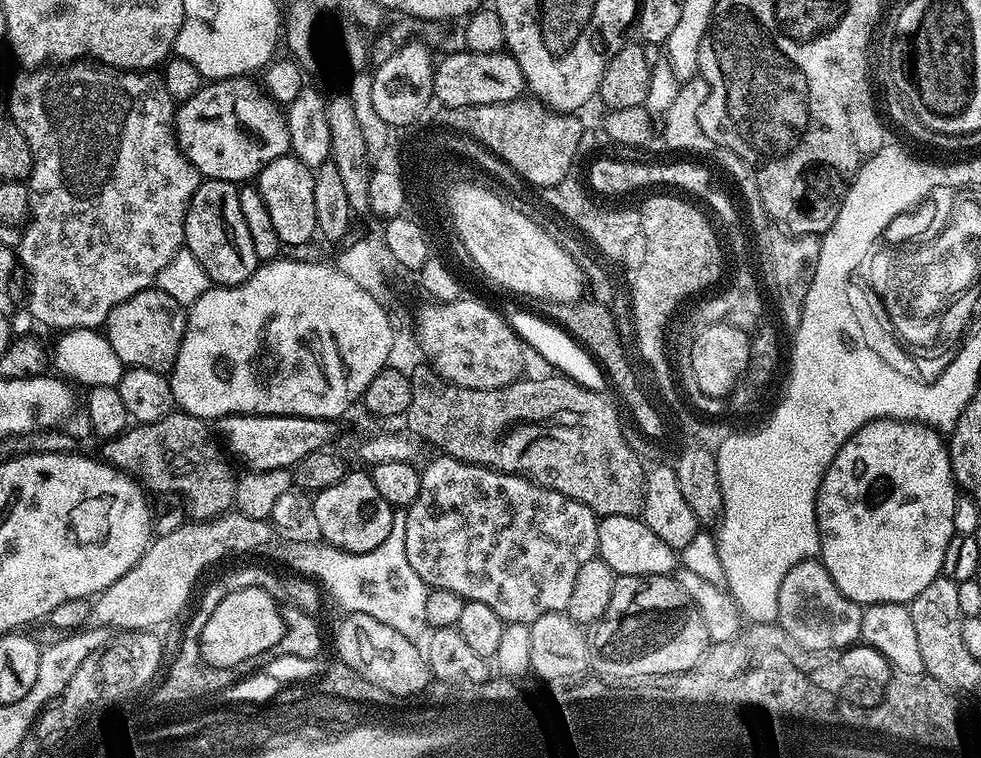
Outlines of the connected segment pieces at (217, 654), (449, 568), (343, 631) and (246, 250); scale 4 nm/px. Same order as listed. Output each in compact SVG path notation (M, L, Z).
M246 585L226 594L206 621L200 638L201 658L210 667L234 667L245 658L277 646L285 631L282 608L276 599L265 588Z
M437 455L437 460L432 460L428 465L423 465L420 473L420 489L418 490L418 498L414 498L414 502L404 512L406 518L406 558L410 558L410 566L414 566L414 574L418 574L418 578L422 578L422 582L428 585L429 589L441 588L442 590L454 590L454 594L458 594L463 600L473 600L474 602L486 602L486 606L490 606L490 610L494 610L494 614L498 614L498 618L502 618L505 624L526 624L531 626L535 620L542 618L542 614L547 612L563 612L567 609L570 602L570 594L574 587L574 578L578 574L578 570L584 563L590 562L597 555L596 547L598 546L598 517L596 513L590 510L590 506L582 506L582 502L574 502L570 498L566 498L562 494L558 494L549 488L538 486L532 480L527 480L525 476L511 476L509 472L495 472L493 468L483 468L477 464L464 464L460 460L455 460L453 456Z
M349 612L343 617L340 629L336 632L336 656L350 669L357 671L362 680L370 683L373 689L381 688L392 698L416 698L416 695L430 681L428 662L423 651L420 652L413 641L402 638L398 630L390 630L386 622L370 618L370 614Z
M205 179L189 198L184 219L183 247L188 248L190 254L194 254L202 270L206 270L206 274L212 279L213 285L222 288L233 288L246 282L255 274L258 267L254 254L254 241L250 239L250 230L246 230L246 218L242 218L242 206L238 206L239 193L240 188L233 181Z

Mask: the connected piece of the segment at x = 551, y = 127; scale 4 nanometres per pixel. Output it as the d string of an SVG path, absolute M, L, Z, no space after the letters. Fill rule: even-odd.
M521 96L506 103L479 104L476 107L462 107L455 109L455 129L471 136L479 144L495 154L501 161L510 167L520 170L529 180L534 180L534 187L553 187L564 180L571 173L572 162L577 159L579 142L586 130L579 115L575 113L562 113L551 109L533 96Z

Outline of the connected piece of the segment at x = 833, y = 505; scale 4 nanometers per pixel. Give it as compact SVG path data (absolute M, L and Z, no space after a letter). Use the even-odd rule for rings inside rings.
M869 420L866 426L862 426L847 440L838 450L834 462L824 471L824 477L820 483L820 489L816 495L815 520L820 531L820 555L821 564L826 566L830 578L834 578L834 586L846 594L854 603L867 606L869 604L908 604L915 596L922 594L930 582L934 582L936 576L942 572L942 558L946 558L946 546L952 536L957 535L956 528L956 492L958 485L952 477L952 467L948 457L948 446L945 437L935 428L927 424L913 422L912 420Z

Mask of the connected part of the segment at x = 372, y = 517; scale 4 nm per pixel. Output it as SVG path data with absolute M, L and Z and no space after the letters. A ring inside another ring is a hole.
M349 471L334 486L315 493L312 504L323 543L340 549L341 553L369 552L382 546L382 542L386 542L386 534L390 534L394 509L382 494L378 494L367 471Z

